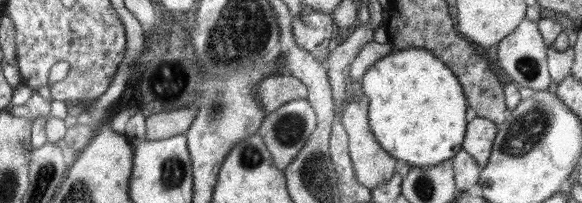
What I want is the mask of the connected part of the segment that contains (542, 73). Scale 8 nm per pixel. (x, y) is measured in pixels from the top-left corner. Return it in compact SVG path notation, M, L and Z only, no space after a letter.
M525 18L507 37L497 43L497 65L519 86L545 91L552 82L546 47L537 23Z

